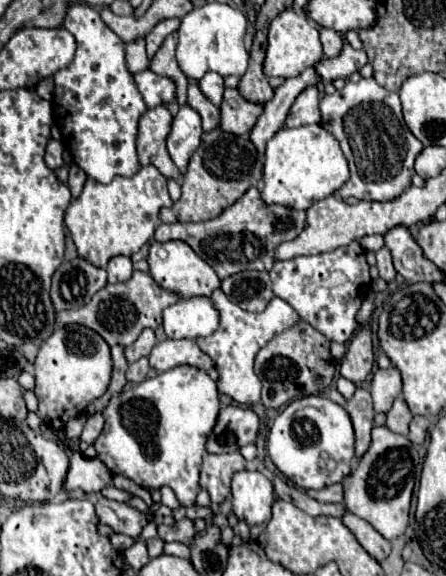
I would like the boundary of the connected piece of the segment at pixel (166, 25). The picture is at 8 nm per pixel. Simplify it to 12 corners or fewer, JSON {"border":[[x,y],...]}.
{"border":[[163,19],[145,37],[153,57],[165,37],[179,29],[179,19]]}

